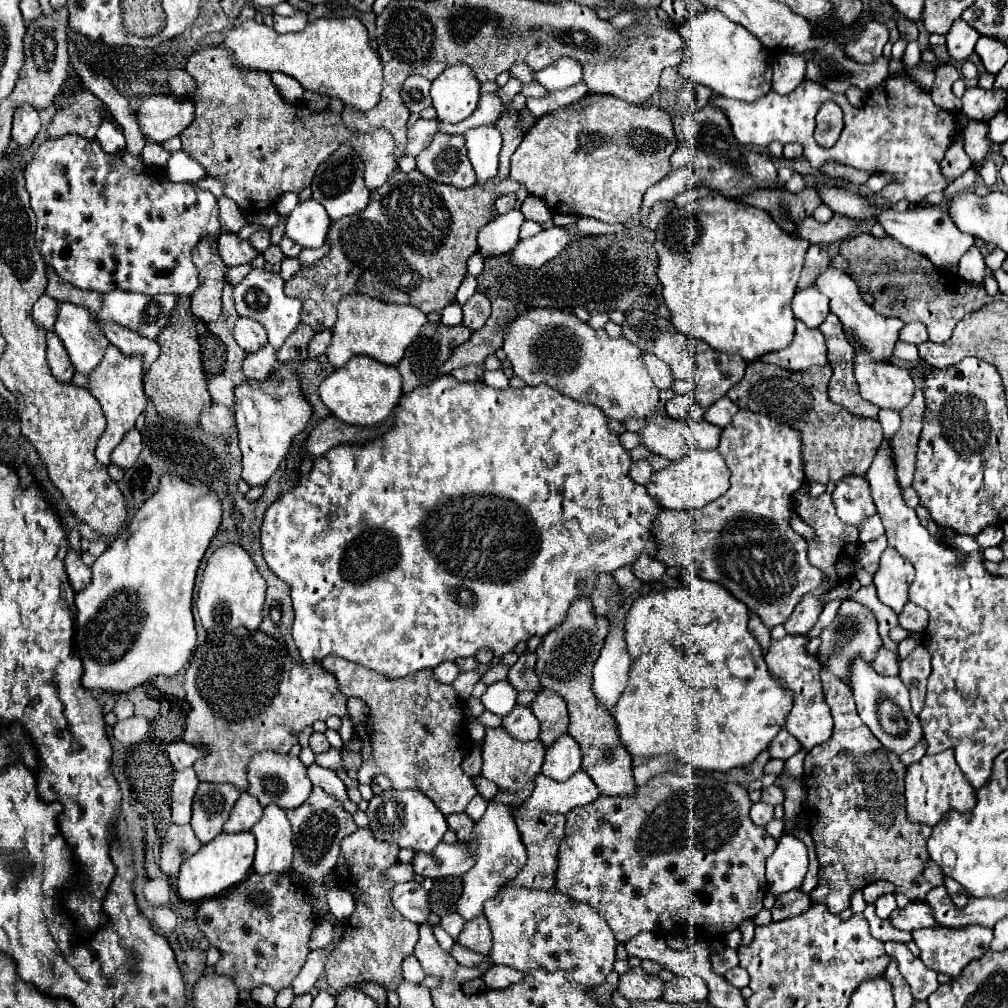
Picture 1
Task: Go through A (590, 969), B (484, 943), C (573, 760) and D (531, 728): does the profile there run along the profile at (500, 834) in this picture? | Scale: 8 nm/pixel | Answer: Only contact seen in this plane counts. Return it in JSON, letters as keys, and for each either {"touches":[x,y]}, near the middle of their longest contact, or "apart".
{"A":{"touches":[490,898]},"B":{"touches":[474,918]},"C":"apart","D":"apart"}

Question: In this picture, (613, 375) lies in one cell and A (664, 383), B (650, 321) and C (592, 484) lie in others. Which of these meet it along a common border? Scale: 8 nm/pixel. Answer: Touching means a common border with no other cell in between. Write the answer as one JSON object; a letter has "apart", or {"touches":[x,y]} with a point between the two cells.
{"A":{"touches":[648,372]},"B":{"touches":[632,343]},"C":{"touches":[571,398]}}

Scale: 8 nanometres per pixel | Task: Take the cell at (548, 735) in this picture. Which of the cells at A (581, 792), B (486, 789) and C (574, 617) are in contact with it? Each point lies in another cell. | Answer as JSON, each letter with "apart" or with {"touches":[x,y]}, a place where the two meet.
{"A":"apart","B":"apart","C":{"touches":[563,700]}}

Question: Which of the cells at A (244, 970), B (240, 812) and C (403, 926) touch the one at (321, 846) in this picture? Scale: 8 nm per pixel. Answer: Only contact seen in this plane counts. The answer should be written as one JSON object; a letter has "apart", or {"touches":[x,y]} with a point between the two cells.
{"A":{"touches":[311,905]},"B":"apart","C":{"touches":[340,848]}}

